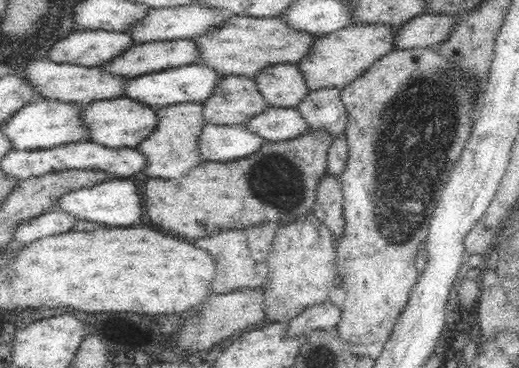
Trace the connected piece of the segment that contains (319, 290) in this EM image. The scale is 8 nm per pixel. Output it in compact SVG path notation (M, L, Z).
M314 213L278 226L266 262L268 273L262 287L261 305L266 321L289 323L306 307L329 300L338 276L335 243L327 226Z

